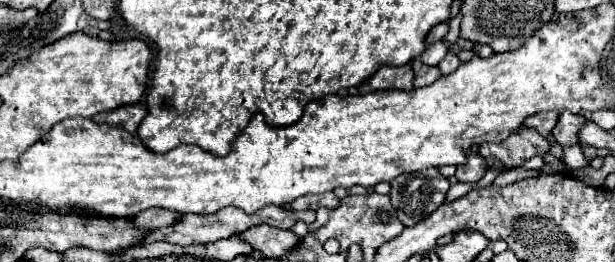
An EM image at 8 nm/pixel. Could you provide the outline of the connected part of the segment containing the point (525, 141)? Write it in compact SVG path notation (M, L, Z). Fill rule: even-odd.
M523 128L517 134L511 134L505 142L501 144L481 144L479 154L487 158L487 166L501 166L503 170L519 168L525 160L537 156L537 154L547 154L549 152L549 142L543 138L537 130L533 128Z

